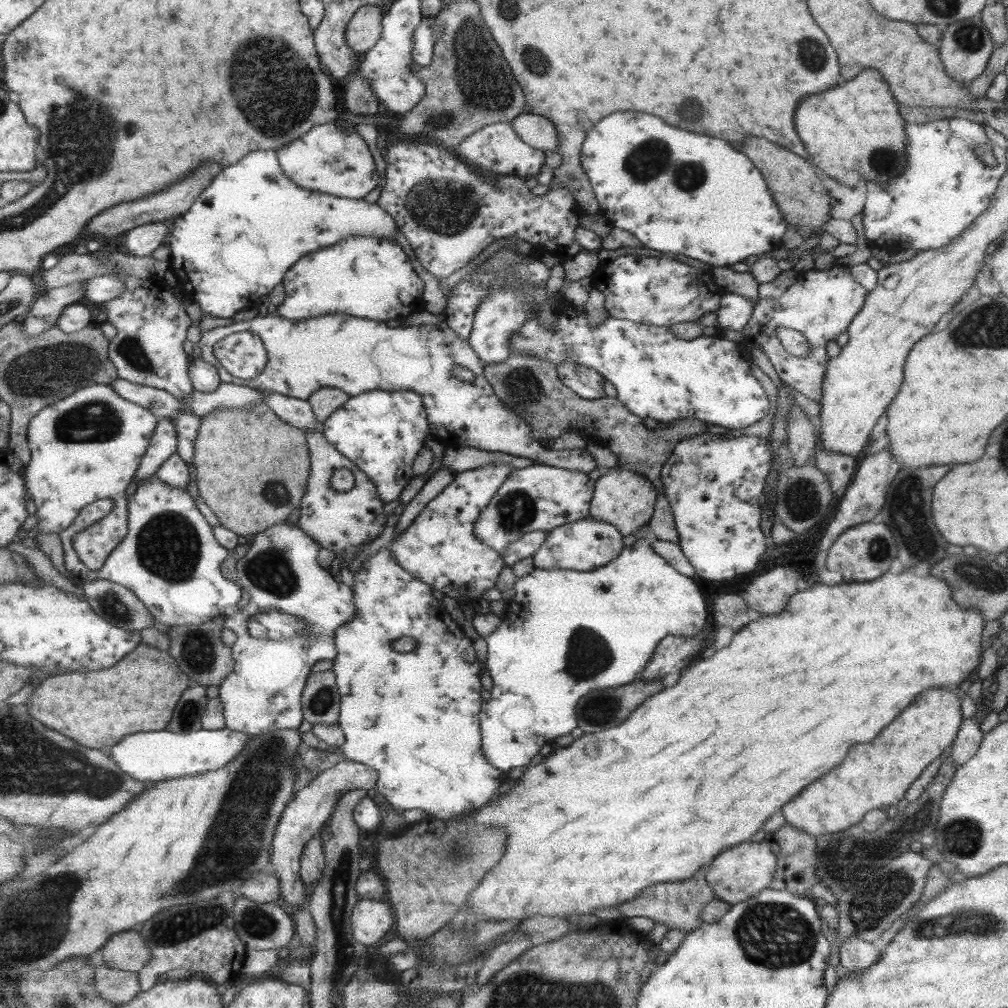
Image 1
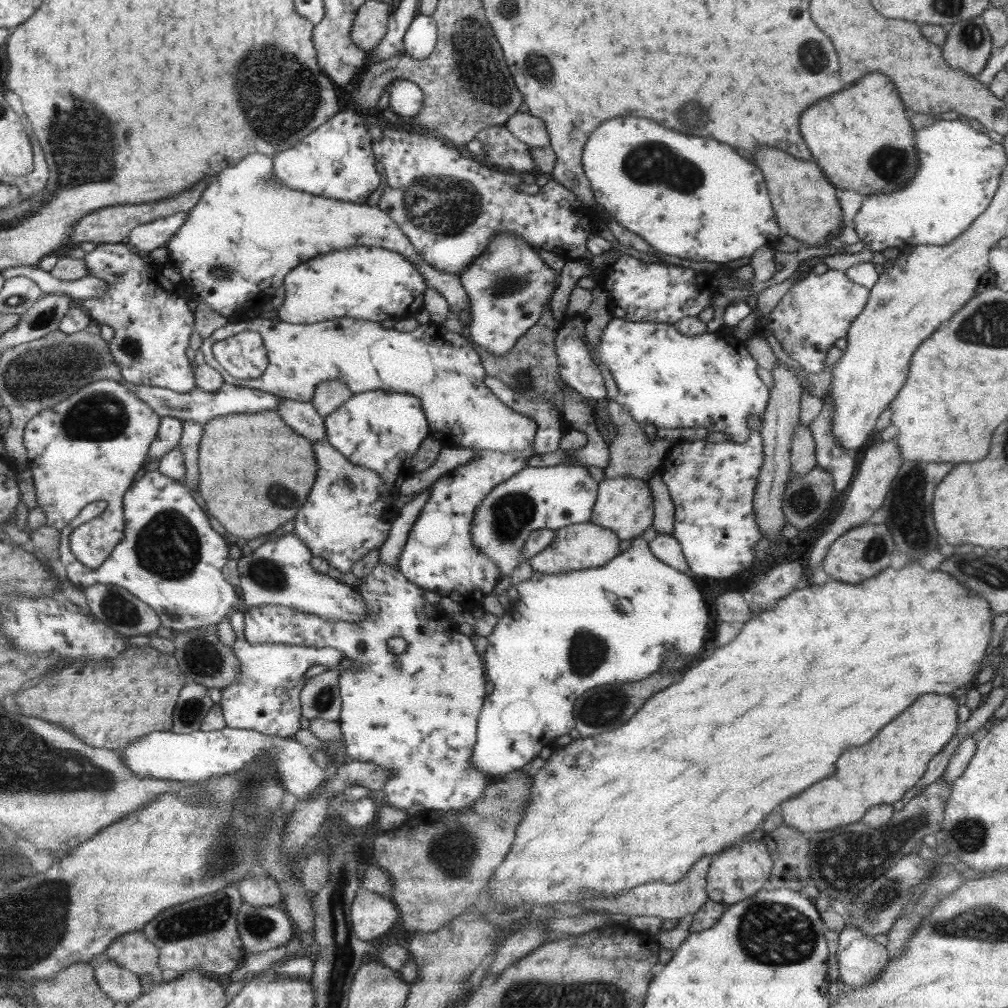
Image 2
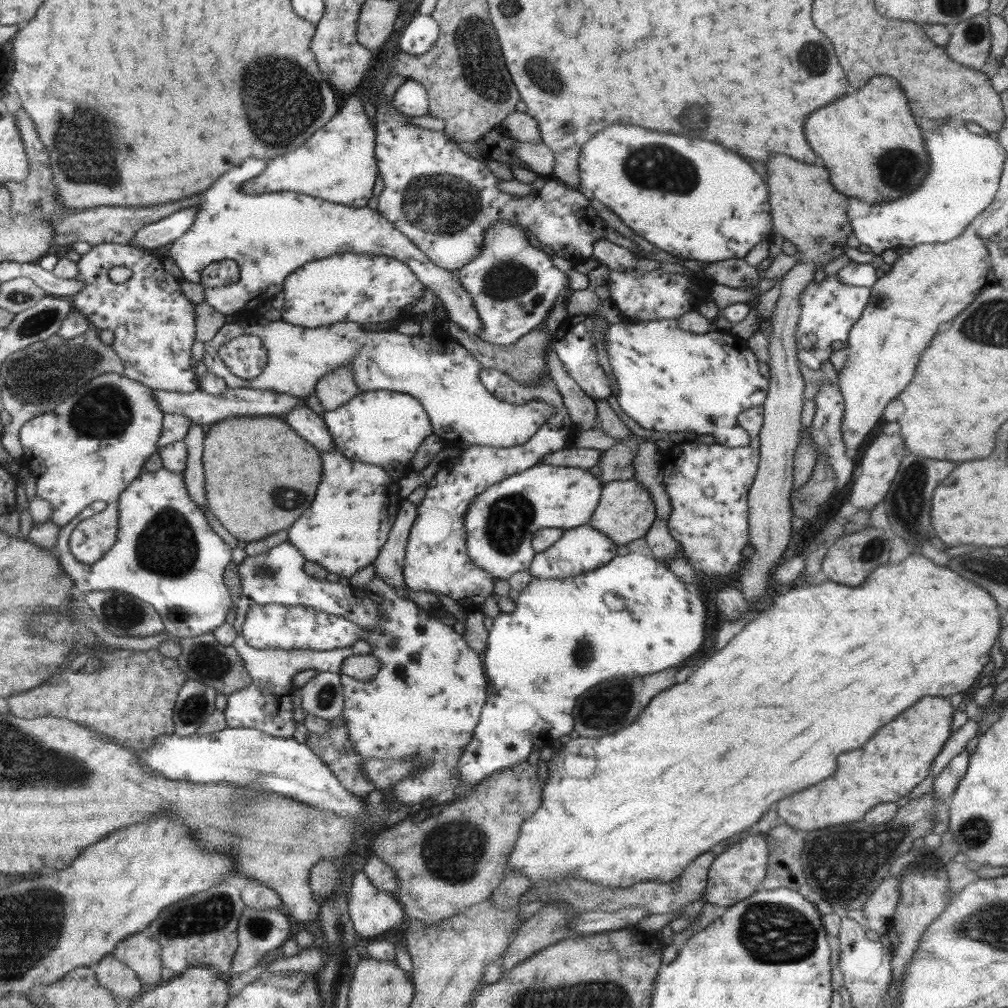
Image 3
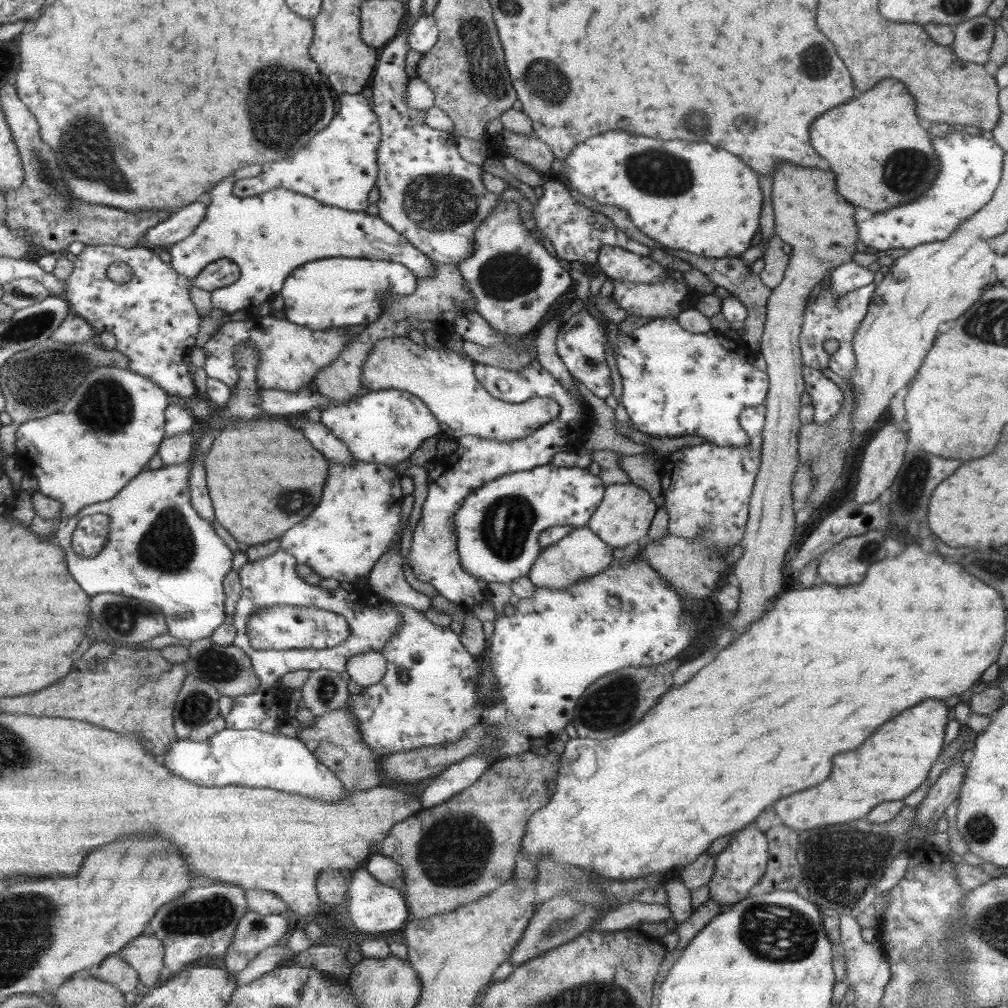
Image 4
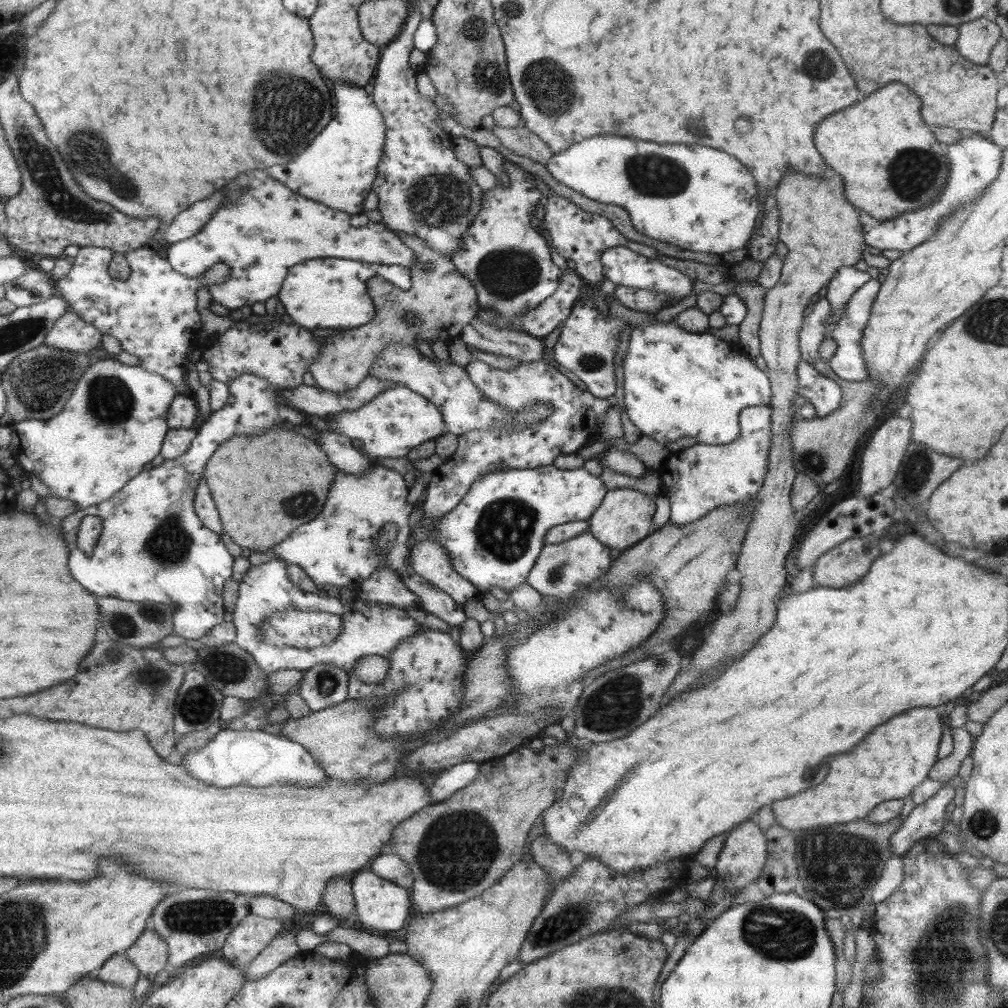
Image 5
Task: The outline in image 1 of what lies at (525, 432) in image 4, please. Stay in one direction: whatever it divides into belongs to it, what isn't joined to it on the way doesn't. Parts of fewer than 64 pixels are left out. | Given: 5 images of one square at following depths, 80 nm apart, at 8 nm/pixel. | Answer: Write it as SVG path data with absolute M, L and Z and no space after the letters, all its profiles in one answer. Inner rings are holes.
M338 312L310 320L288 320L268 313L207 330L201 336L202 359L216 368L221 382L247 386L260 392L271 390L307 401L320 387L339 388L350 396L375 390L417 392L427 412L429 434L446 446L472 446L488 452L506 452L540 460L540 464L585 473L599 468L584 446L560 451L543 447L532 436L531 426L495 395L493 386L484 376L482 362L474 354L469 341L461 339L445 323L400 327ZM242 331L253 332L263 340L268 358L264 370L248 380L232 376L213 357L213 346L219 340ZM454 365L471 370L473 381L466 382L454 376Z

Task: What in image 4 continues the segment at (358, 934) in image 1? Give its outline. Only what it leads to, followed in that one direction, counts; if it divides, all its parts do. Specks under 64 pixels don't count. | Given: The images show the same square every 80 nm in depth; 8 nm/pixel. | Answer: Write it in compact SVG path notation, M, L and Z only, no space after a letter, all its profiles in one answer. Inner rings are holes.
M364 866L355 869L351 875L350 886L347 886L346 907L358 930L374 936L379 932L398 930L405 925L410 917L410 910L402 892L380 884L380 881L377 881Z

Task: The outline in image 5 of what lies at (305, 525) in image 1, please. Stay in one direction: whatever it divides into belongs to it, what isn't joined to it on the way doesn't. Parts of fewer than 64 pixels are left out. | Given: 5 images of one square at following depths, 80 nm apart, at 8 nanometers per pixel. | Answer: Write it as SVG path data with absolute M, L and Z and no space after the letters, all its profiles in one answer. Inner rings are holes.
M374 463L374 465L371 466L369 470L367 470L367 472L360 475L346 474L345 472L336 469L335 481L332 483L330 492L328 494L328 500L326 500L324 508L322 509L322 512L320 512L320 516L318 516L316 520L312 520L312 522L310 522L310 524L316 524L316 526L300 526L300 528L296 528L296 530L294 530L294 532L290 534L290 538L286 538L284 542L280 542L280 544L277 544L275 547L273 547L274 554L277 558L281 558L284 562L287 562L288 565L296 564L300 566L300 568L303 568L304 572L314 581L314 584L316 586L324 586L326 584L326 586L336 586L336 588L339 589L350 588L355 591L363 580L366 580L367 578L371 577L371 574L374 573L375 570L378 570L381 566L389 566L394 572L397 572L397 574L399 574L399 578L406 585L406 588L408 588L410 592L413 592L418 597L419 603L416 606L410 606L409 608L413 607L425 610L425 612L434 614L434 616L438 616L438 618L441 618L442 620L444 620L444 622L447 622L450 627L459 627L467 619L463 611L463 606L459 605L455 600L452 600L452 597L449 597L448 594L446 594L443 590L440 590L438 587L435 587L430 581L427 581L425 578L422 578L409 565L409 557L411 551L409 551L408 547L406 547L406 544L408 544L408 535L410 534L408 518L410 518L410 514L412 514L413 505L408 503L408 500L406 500L406 498L408 497L408 493L409 488L406 487L404 477L400 475L400 473L398 473L397 471L394 471L390 468L386 468L382 465ZM388 522L396 523L396 526L398 526L398 535L395 536L395 541L393 542L392 548L388 548L387 550L379 550L379 548L377 548L375 545L375 540L378 537L378 532L380 532L384 524Z

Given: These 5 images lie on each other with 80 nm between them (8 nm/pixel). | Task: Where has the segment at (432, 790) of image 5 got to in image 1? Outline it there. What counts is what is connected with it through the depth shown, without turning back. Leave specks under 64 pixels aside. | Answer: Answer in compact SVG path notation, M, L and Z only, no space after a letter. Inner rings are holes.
M643 538L637 539L630 546L625 546L616 558L613 558L608 564L601 566L599 569L580 572L560 568L554 570L535 568L530 574L519 578L513 588L515 595L510 600L506 600L506 613L500 622L500 626L485 638L487 657L483 666L490 673L493 686L490 690L490 698L484 700L479 715L482 752L488 762L492 763L492 766L506 775L509 775L512 769L530 765L533 756L536 756L544 745L554 743L556 738L571 734L572 730L577 728L576 704L579 698L582 698L591 690L612 688L636 681L651 661L656 647L659 646L663 638L670 635L695 636L702 631L704 624L706 624L706 616L708 616L708 610L706 610L708 606L704 602L704 596L700 594L700 590L696 590L696 582L692 580L692 577L680 574L680 571L677 571L664 558L656 554L652 550L651 544Z

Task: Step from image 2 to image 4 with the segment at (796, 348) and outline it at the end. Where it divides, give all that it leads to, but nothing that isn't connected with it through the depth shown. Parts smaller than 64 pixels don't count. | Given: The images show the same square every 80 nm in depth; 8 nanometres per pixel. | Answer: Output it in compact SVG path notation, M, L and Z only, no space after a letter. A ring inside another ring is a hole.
M826 283L818 296L812 300L812 303L810 303L811 297L808 295L803 325L799 334L799 347L803 365L819 371L829 366L830 354L826 353L823 347L824 341L829 338L838 340L840 348L844 348L844 346L850 348L855 332L866 316L875 289L876 285L872 283L868 286L862 286L860 289L849 291L846 295L836 297L832 287Z

